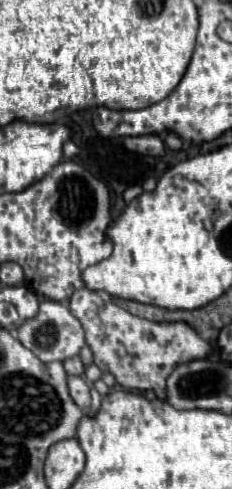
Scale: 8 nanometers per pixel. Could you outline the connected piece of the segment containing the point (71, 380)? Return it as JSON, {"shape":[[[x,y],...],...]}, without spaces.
{"shape":[[[67,376],[67,384],[69,384],[69,394],[73,402],[81,410],[87,410],[91,406],[91,396],[89,396],[89,386],[85,384],[85,380],[81,376]]]}

